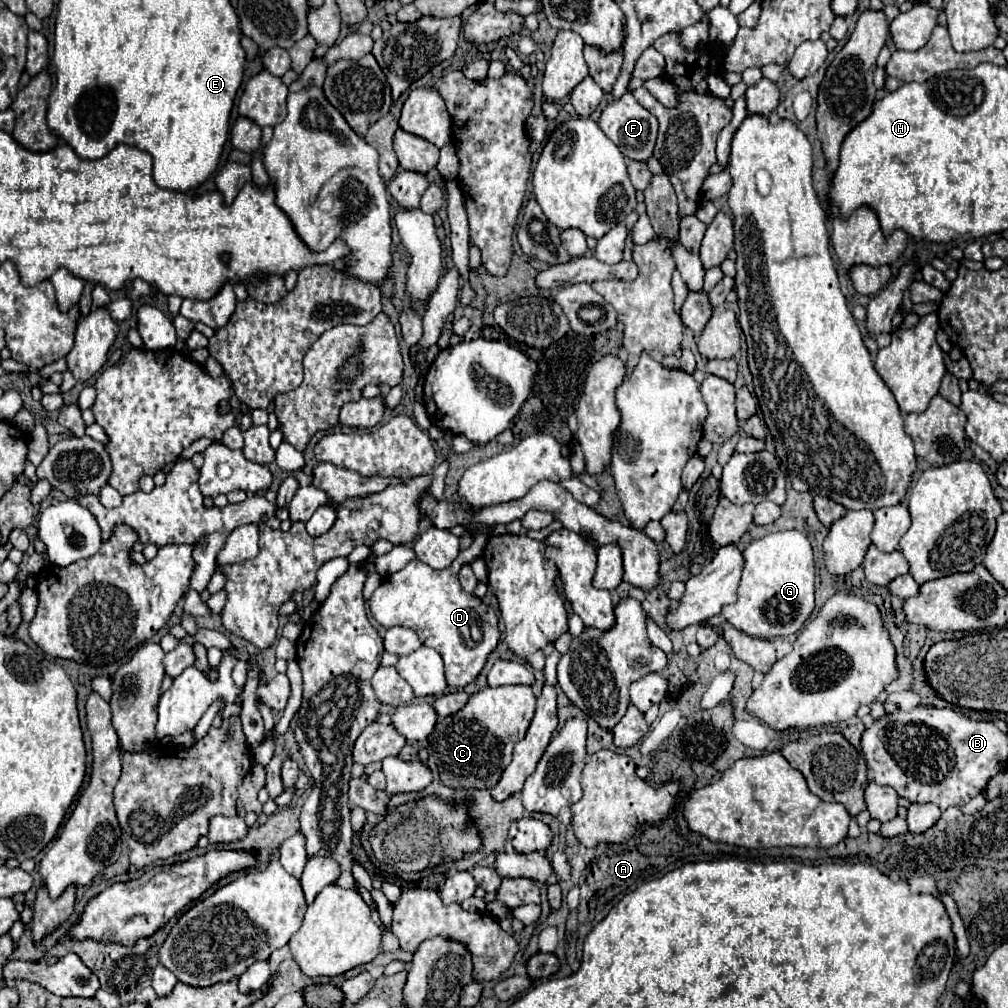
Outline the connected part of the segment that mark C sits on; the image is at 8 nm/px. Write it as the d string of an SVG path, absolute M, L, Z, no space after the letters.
M504 685L504 687L486 687L482 691L476 691L470 695L468 703L454 715L444 717L436 723L432 735L428 737L426 747L426 761L424 765L440 777L440 781L446 787L452 789L492 789L500 777L502 771L512 761L512 749L516 741L522 741L526 735L526 729L534 717L536 697L528 685Z

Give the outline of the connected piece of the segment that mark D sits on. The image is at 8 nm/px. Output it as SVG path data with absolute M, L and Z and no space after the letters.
M478 533L474 537L474 543L468 549L460 551L456 561L442 571L436 571L414 559L402 571L390 575L368 599L370 613L380 625L384 625L386 629L394 625L414 629L424 645L440 653L444 661L446 683L450 689L462 689L468 683L476 681L486 665L488 655L500 641L496 613L476 595L466 593L458 581L460 569L482 555L486 541L488 537L484 533Z

